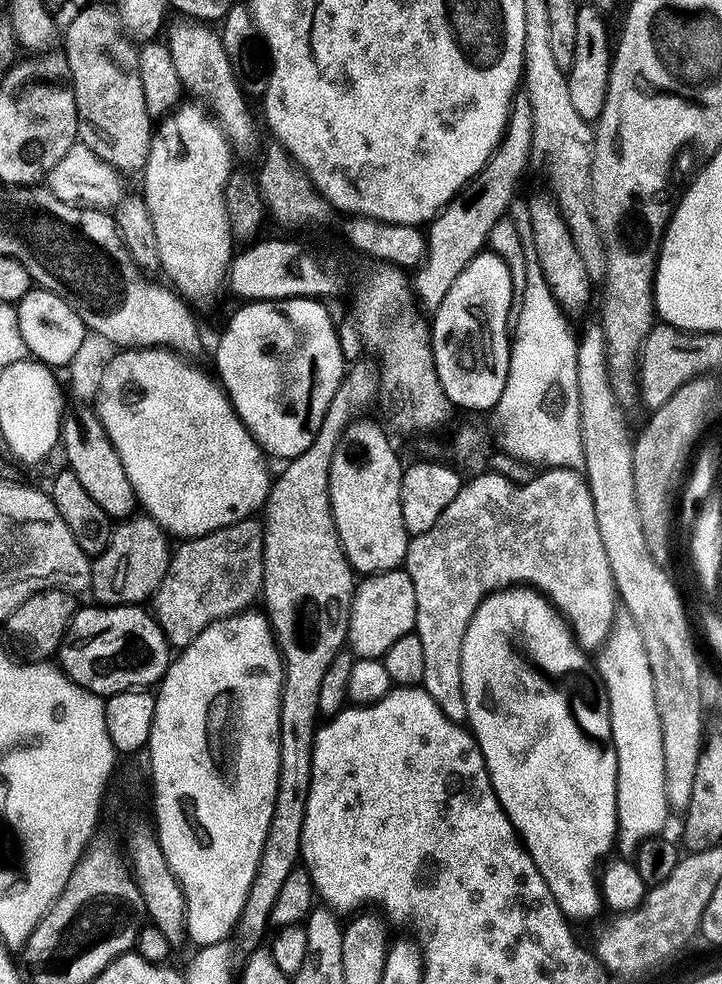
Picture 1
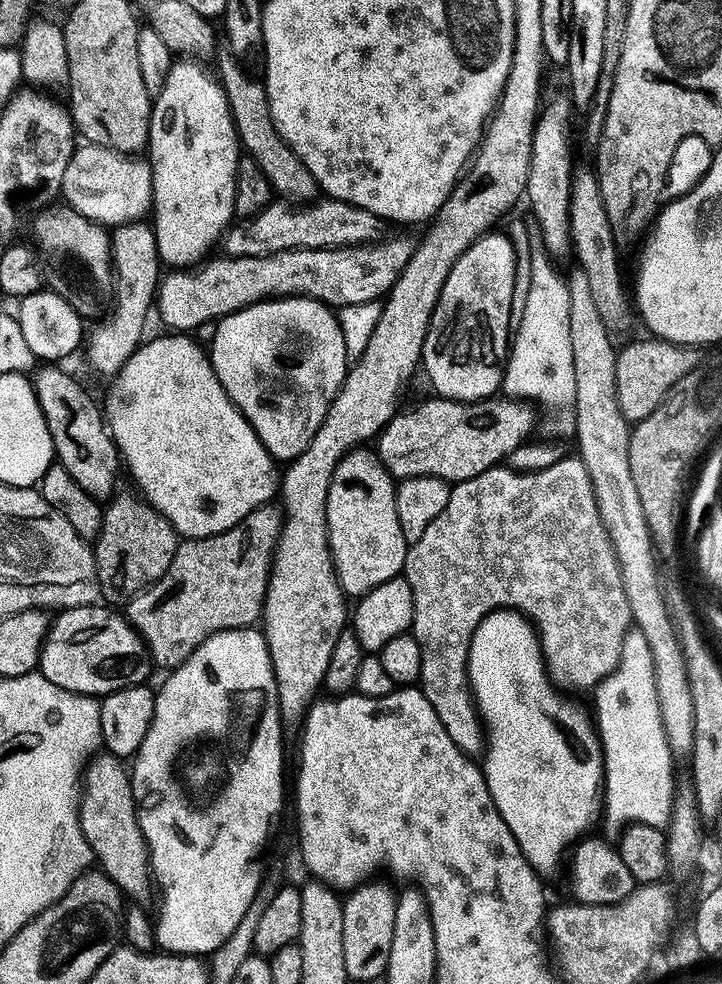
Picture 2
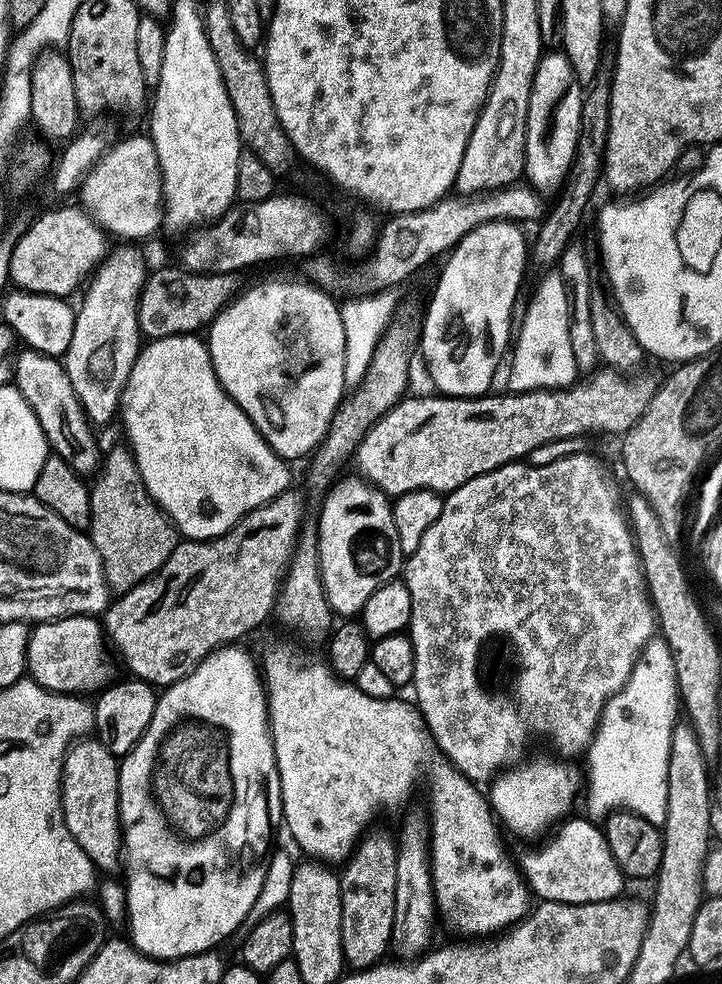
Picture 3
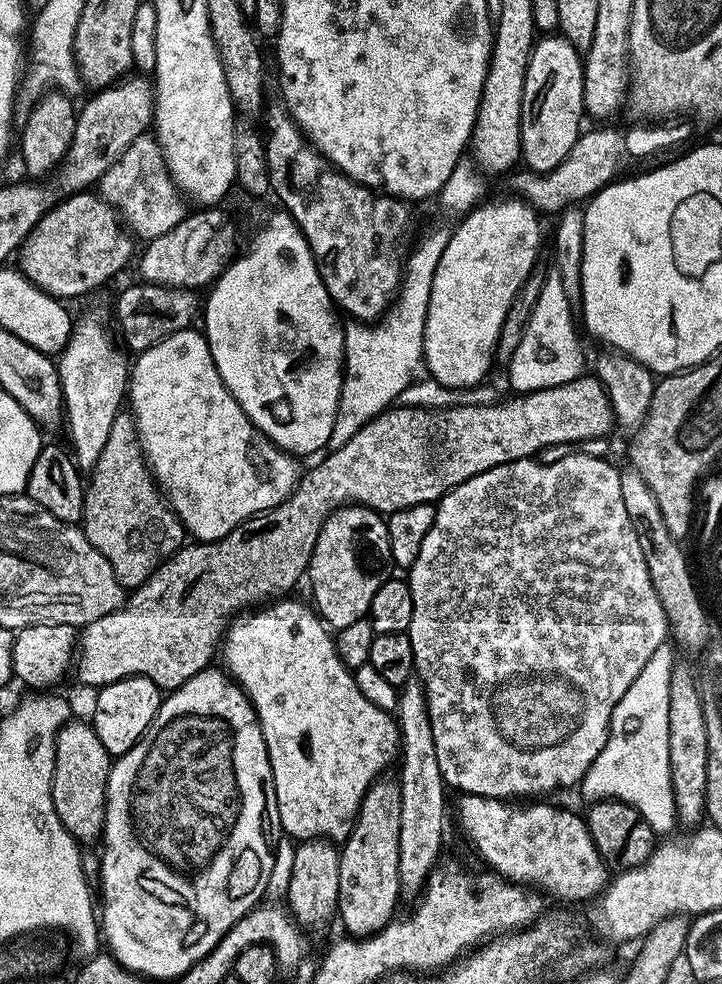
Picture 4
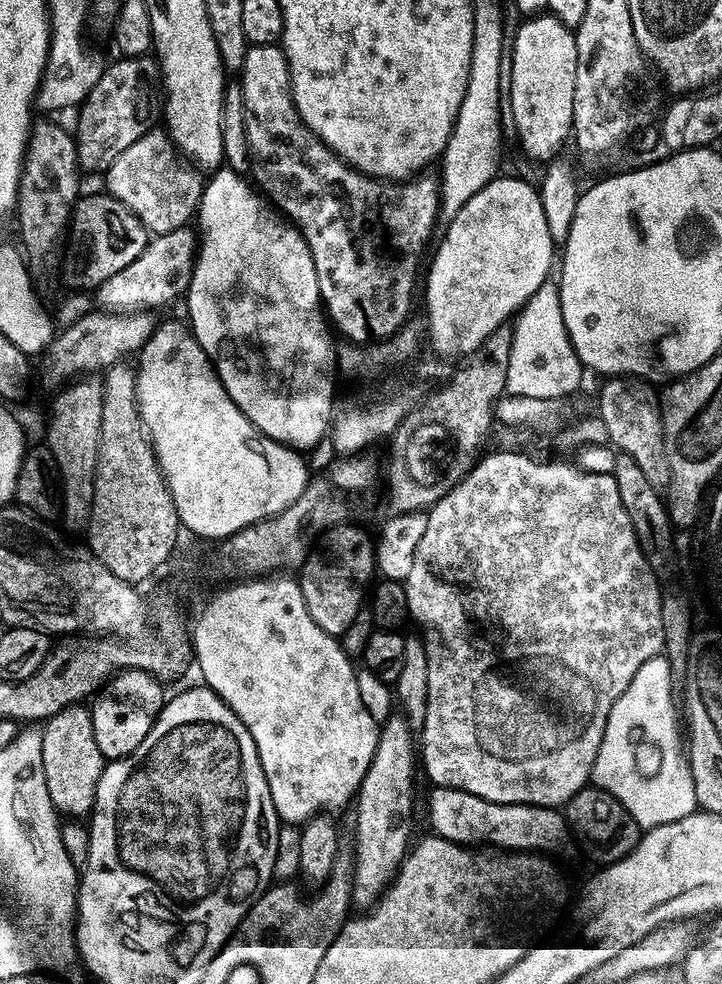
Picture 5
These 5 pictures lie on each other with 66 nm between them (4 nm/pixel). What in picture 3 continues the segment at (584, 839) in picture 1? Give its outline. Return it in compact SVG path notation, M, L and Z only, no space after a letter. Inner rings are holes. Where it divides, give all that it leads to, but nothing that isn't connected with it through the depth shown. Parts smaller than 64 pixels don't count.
M540 756L529 764L517 763L501 771L491 781L491 784L493 783L492 792L490 791L492 811L502 821L505 829L510 828L518 836L536 836L539 832L547 833L571 813L568 811L571 810L576 795L579 792L581 795L582 792L582 776L568 765L571 763L560 758L556 759L558 760Z

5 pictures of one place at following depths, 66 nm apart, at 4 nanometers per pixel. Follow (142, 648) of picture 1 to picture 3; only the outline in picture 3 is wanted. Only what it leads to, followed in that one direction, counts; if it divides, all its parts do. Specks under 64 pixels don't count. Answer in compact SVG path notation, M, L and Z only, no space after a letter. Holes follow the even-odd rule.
M64 616L61 620L49 620L35 625L28 633L28 662L27 675L38 686L51 692L65 694L88 694L84 692L99 693L113 683L116 668L108 657L109 645L106 643L106 633L103 623L94 616Z

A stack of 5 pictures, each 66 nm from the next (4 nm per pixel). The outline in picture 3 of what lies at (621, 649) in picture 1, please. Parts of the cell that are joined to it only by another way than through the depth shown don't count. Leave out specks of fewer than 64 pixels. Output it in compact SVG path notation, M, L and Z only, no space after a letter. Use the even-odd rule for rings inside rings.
M653 638L648 641L647 646L640 652L640 656L636 660L634 670L630 674L630 678L624 683L624 688L620 692L616 692L608 699L608 703L604 705L604 712L600 715L600 725L596 728L596 735L592 738L592 743L587 749L588 756L588 776L586 772L586 796L588 792L588 812L587 815L592 818L604 818L609 813L617 810L632 812L634 815L640 815L642 818L649 820L650 823L660 826L663 825L666 818L667 806L667 760L671 752L671 734L674 725L672 718L672 696L674 700L674 689L676 688L676 671L672 665L672 652L668 649L668 643L662 638Z

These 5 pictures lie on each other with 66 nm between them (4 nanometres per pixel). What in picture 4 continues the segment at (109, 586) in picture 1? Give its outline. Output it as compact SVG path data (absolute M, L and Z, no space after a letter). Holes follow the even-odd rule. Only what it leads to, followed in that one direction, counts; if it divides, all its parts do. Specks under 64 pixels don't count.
M116 415L114 426L110 426L110 434L106 437L106 446L102 446L102 454L98 454L98 462L94 462L89 476L92 477L87 477L84 489L84 537L90 546L94 546L94 550L98 550L98 554L102 554L102 558L106 558L106 562L110 562L114 578L118 578L126 590L138 589L182 547L186 540L186 529L153 477L140 441L140 432L131 415Z

